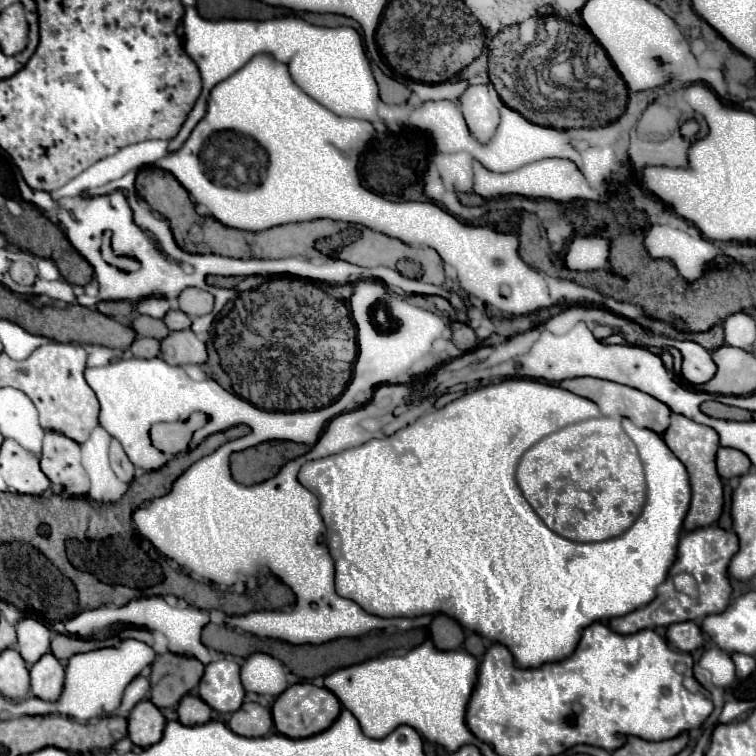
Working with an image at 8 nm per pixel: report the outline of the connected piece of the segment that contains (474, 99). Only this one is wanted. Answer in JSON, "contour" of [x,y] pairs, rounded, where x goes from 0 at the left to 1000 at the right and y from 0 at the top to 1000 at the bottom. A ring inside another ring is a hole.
{"contour":[[[649,111],[620,114],[607,132],[618,169],[623,180],[636,190],[644,190],[660,167],[660,146],[649,132],[647,119]]]}

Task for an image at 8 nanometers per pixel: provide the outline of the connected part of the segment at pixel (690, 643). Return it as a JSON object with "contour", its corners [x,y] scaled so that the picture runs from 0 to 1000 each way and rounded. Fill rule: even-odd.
{"contour":[[[898,823],[888,825],[880,839],[882,852],[896,857],[898,862],[917,862],[930,852],[927,831],[922,823]]]}

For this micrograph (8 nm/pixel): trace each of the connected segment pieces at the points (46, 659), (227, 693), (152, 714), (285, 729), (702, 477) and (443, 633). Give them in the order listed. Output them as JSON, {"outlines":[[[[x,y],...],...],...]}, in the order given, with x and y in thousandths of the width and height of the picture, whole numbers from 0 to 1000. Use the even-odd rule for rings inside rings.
{"outlines":[[[[60,865],[52,876],[41,881],[41,915],[44,921],[73,929],[83,913],[86,886],[81,876],[70,865]]],[[[306,866],[271,881],[271,892],[263,905],[263,923],[287,942],[311,942],[321,931],[321,905],[316,897],[316,878]]],[[[200,926],[184,929],[173,939],[168,955],[171,955],[171,976],[184,989],[194,989],[210,981],[218,966],[218,950]]],[[[409,902],[388,905],[364,926],[364,963],[380,976],[409,976],[433,966],[433,960],[443,955],[448,942],[451,931],[433,910],[419,910]]],[[[890,548],[885,566],[877,571],[877,582],[885,590],[885,595],[906,614],[914,632],[917,656],[914,656],[914,672],[906,683],[903,698],[914,704],[914,701],[946,693],[956,672],[956,643],[946,619],[946,601],[951,595],[951,574],[946,574],[946,569],[940,569],[938,563],[922,561],[901,548]]],[[[581,812],[570,823],[570,844],[581,860],[604,860],[612,852],[615,839],[604,820],[599,820],[597,815]]]]}

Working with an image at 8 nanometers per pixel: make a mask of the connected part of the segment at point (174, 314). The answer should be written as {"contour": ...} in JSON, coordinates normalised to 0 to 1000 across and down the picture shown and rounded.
{"contour":[[[224,410],[216,421],[218,431],[224,437],[247,437],[253,431],[253,423],[247,421],[247,415],[242,415],[239,410]]]}

